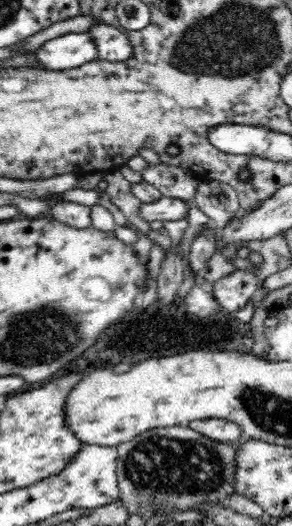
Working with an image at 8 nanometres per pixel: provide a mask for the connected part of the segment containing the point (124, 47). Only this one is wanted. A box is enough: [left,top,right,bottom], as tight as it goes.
[90,23,133,63]

